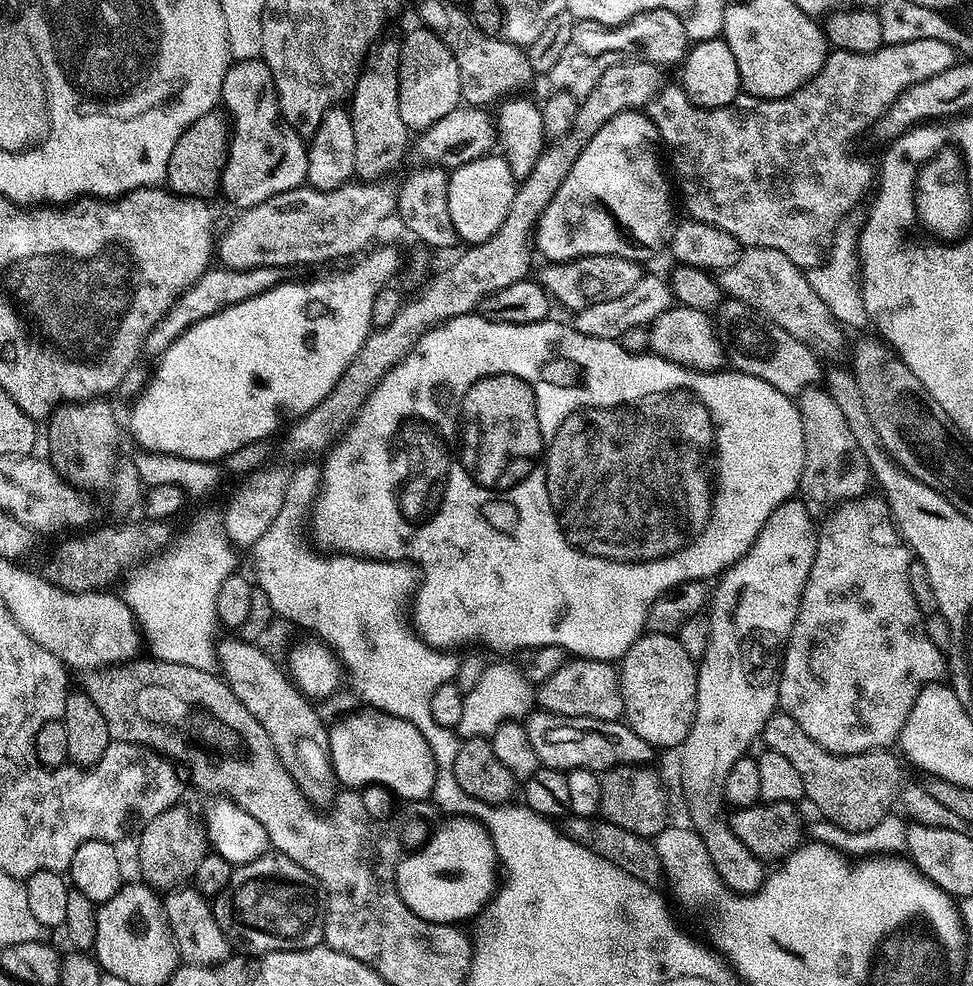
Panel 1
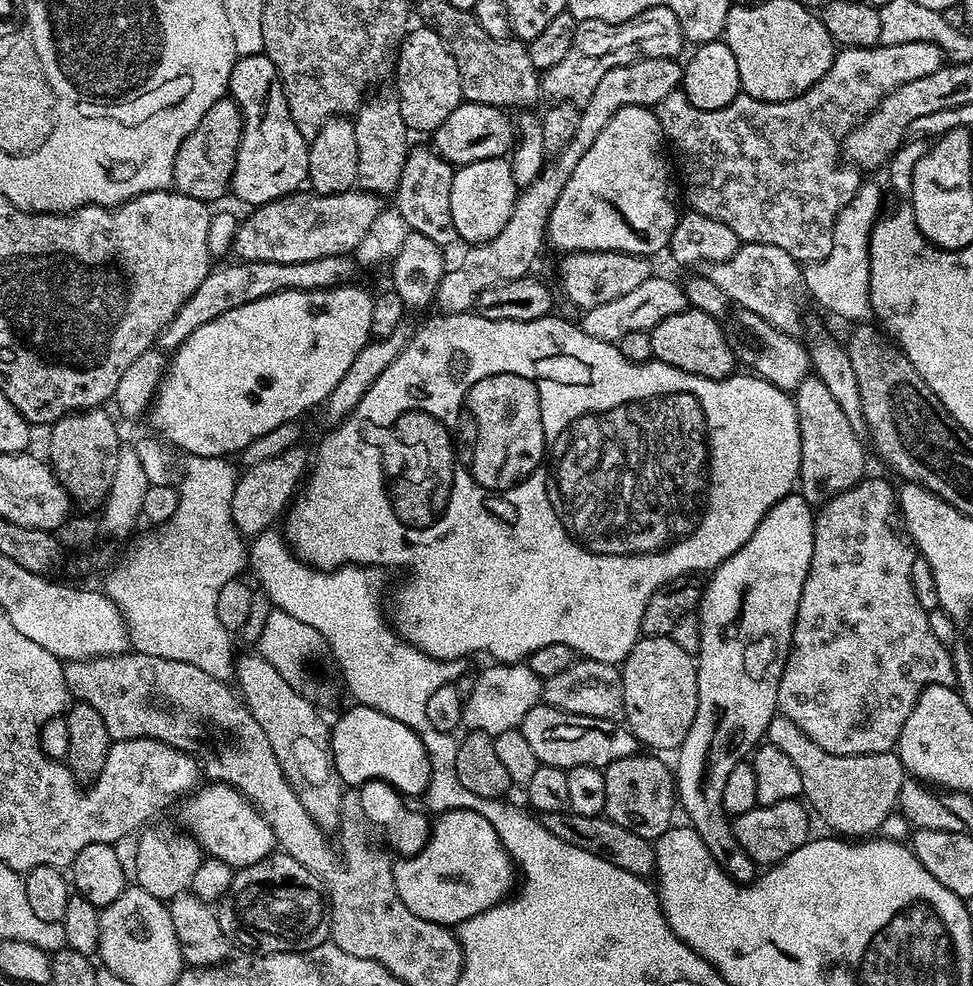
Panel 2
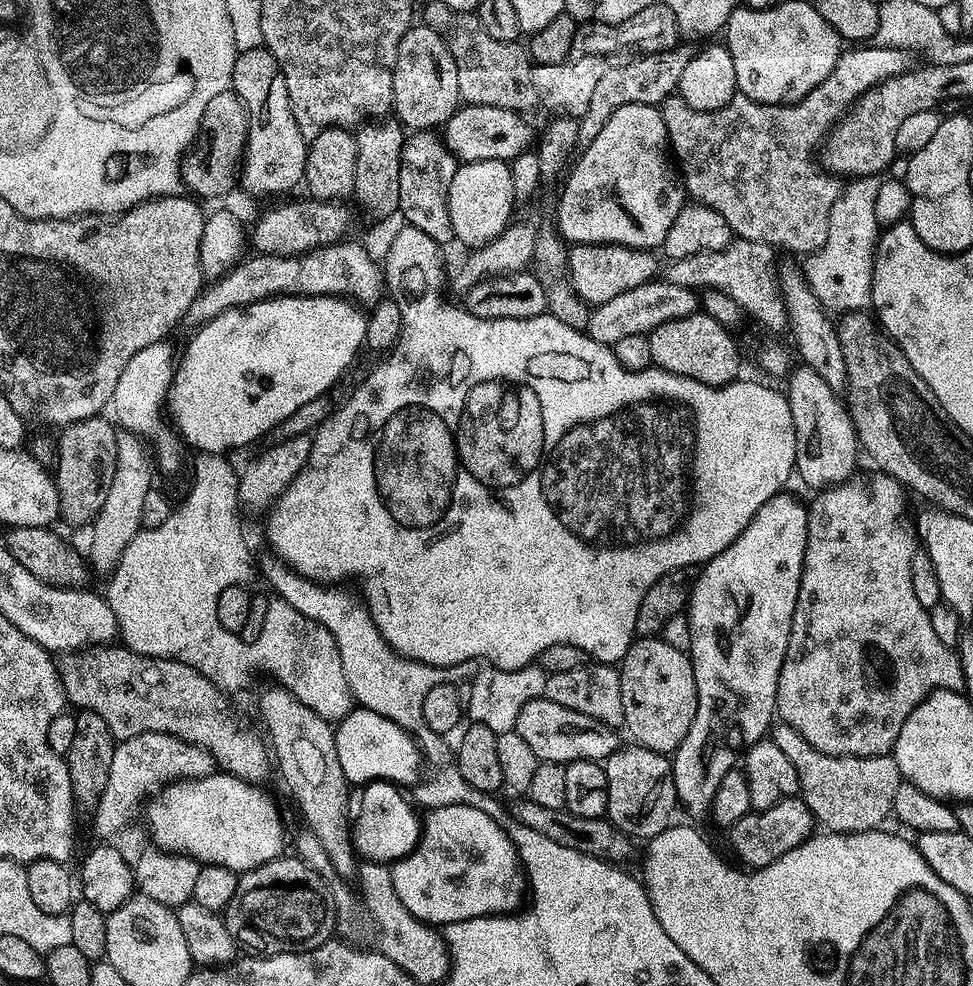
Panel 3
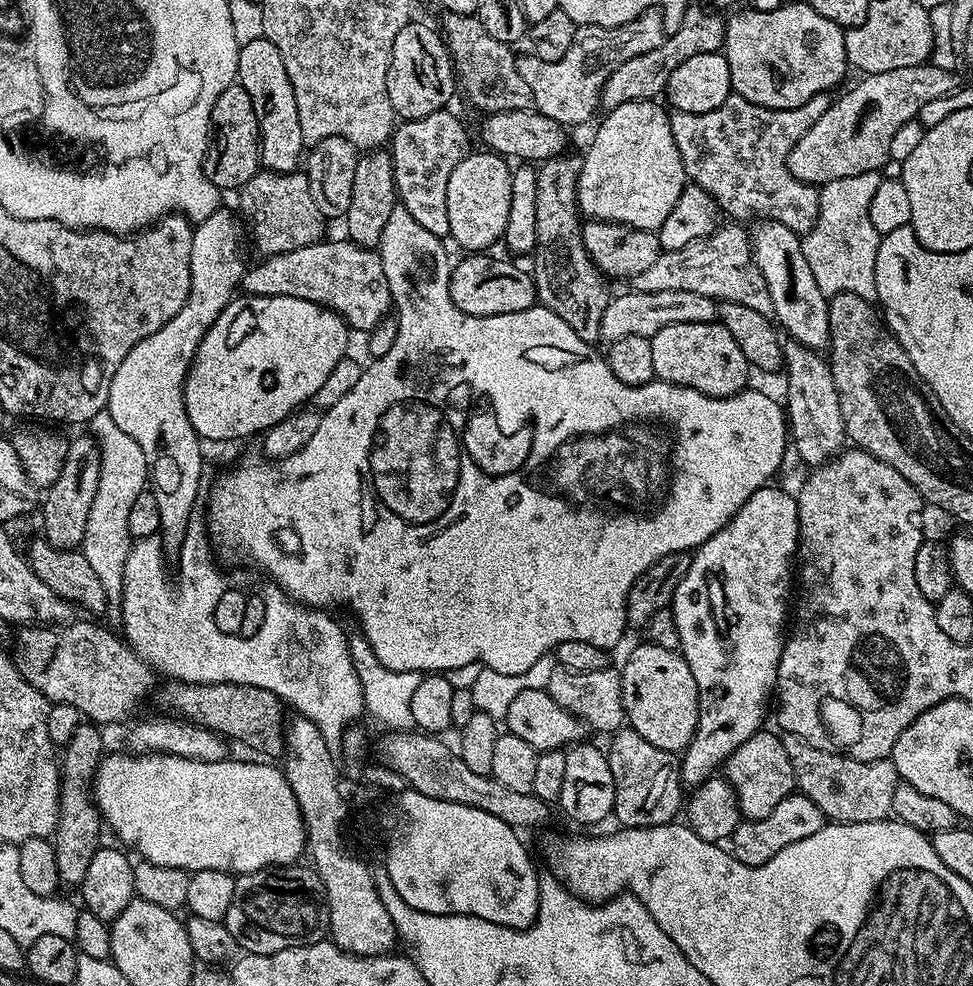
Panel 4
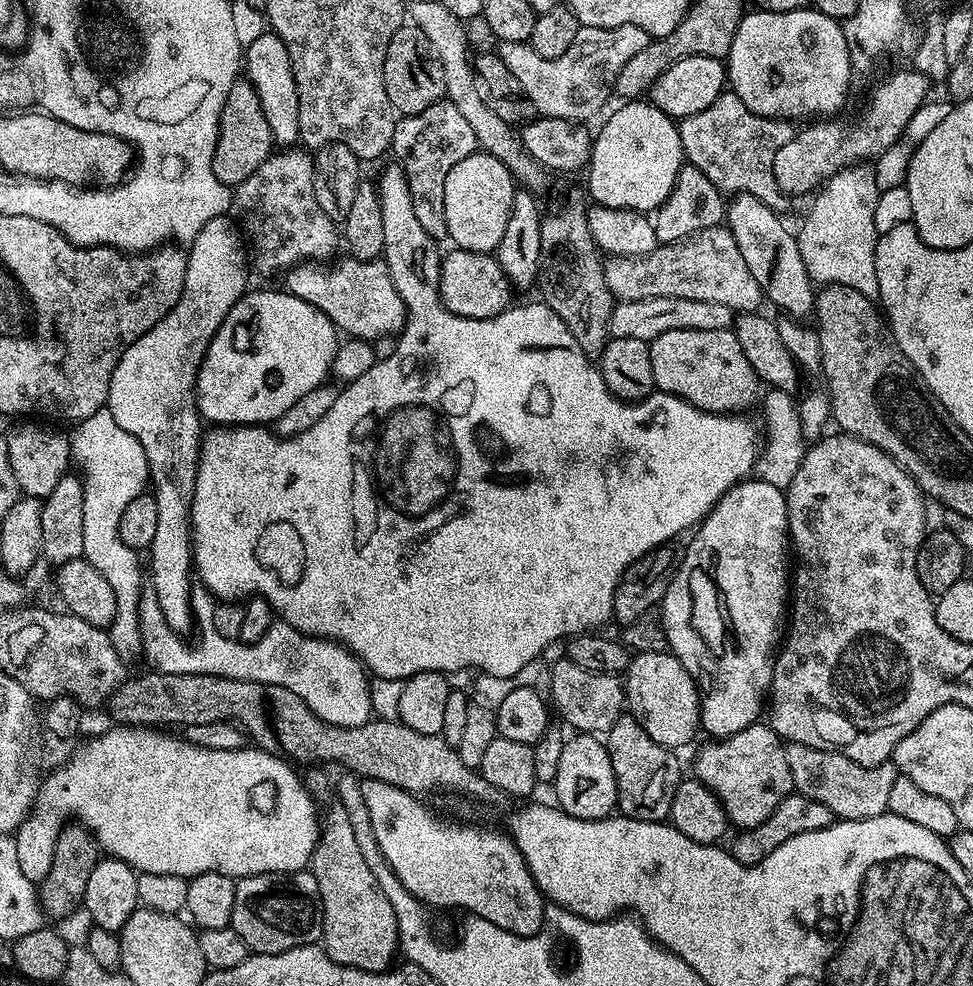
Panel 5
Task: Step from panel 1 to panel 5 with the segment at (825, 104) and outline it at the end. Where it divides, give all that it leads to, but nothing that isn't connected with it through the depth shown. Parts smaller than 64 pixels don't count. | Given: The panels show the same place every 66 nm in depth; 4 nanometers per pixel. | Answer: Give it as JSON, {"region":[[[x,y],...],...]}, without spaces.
{"region":[[[725,90],[706,110],[683,117],[678,127],[685,161],[702,170],[719,192],[754,194],[754,198],[766,202],[766,206],[783,209],[786,197],[774,178],[774,154],[796,136],[793,121],[754,114],[735,92]]]}

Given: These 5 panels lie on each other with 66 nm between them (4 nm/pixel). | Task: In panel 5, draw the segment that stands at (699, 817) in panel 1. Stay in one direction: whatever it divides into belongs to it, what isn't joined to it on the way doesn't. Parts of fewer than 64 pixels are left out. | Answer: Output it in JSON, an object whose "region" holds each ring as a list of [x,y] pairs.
{"region":[[[759,478],[741,480],[712,507],[708,517],[695,529],[694,535],[696,537],[689,542],[688,549],[682,552],[682,559],[664,595],[662,623],[672,655],[680,659],[682,666],[686,666],[686,670],[696,679],[696,686],[700,689],[701,729],[705,733],[708,731],[709,737],[723,738],[738,734],[761,719],[760,707],[763,704],[765,707],[766,697],[772,686],[772,667],[776,665],[776,653],[782,640],[782,625],[786,620],[786,601],[790,596],[790,537],[788,535],[788,502],[785,493]]]}

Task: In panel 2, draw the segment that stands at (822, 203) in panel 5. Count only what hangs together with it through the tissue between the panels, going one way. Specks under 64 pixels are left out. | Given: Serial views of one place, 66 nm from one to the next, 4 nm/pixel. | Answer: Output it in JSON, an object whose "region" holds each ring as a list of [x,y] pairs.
{"region":[[[874,182],[861,183],[854,198],[839,212],[832,231],[830,253],[822,260],[807,263],[802,272],[805,289],[828,311],[851,322],[871,317],[869,302],[869,238],[879,214],[882,190]]]}

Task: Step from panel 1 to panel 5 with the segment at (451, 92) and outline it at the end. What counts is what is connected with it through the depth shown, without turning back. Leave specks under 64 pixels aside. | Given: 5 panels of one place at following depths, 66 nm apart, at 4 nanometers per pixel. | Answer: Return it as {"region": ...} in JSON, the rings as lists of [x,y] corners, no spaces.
{"region":[[[401,26],[394,38],[390,38],[390,46],[386,46],[384,81],[386,94],[400,116],[418,114],[418,110],[426,110],[426,106],[434,106],[434,102],[445,99],[446,74],[442,74],[442,62],[438,62],[430,38],[411,26]]]}

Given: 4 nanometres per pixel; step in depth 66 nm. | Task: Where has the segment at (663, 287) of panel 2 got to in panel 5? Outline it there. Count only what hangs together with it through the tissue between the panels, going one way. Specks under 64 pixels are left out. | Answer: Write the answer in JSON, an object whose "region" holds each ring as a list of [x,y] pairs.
{"region":[[[646,298],[645,300],[622,300],[613,307],[608,323],[611,338],[638,338],[651,342],[666,330],[722,330],[731,329],[734,314],[730,306],[718,302],[702,302],[699,298]]]}

